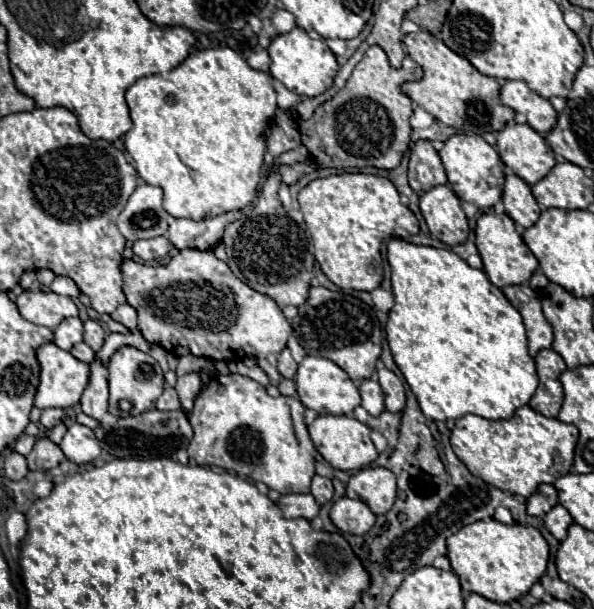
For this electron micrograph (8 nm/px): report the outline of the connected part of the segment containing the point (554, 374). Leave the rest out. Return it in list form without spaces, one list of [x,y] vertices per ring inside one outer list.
[[[543,349],[535,357],[539,387],[529,401],[529,407],[545,417],[557,417],[563,405],[563,387],[559,383],[559,375],[567,369],[561,355],[553,349]]]

